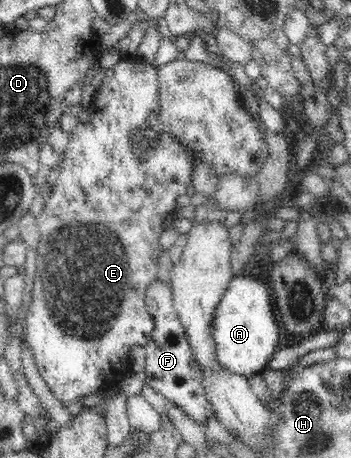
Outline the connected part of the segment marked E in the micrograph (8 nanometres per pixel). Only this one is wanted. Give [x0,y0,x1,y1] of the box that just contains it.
[25,57,194,406]

